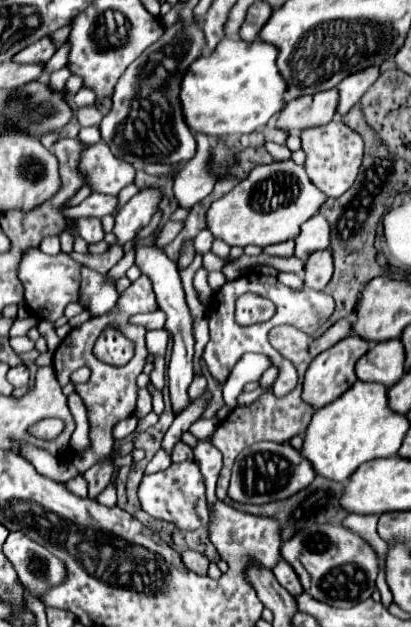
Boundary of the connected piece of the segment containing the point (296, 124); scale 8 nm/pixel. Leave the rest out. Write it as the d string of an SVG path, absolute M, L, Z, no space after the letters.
M325 90L311 96L299 96L281 110L277 118L277 128L285 132L299 132L303 128L313 128L327 124L337 114L337 90Z

